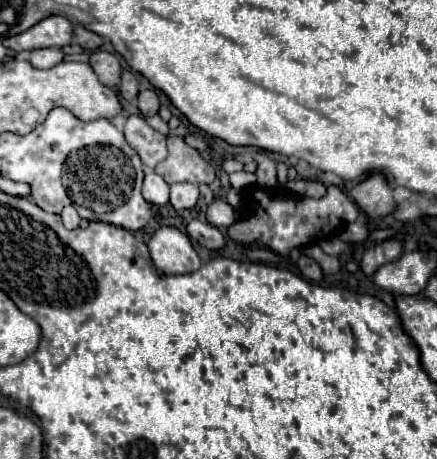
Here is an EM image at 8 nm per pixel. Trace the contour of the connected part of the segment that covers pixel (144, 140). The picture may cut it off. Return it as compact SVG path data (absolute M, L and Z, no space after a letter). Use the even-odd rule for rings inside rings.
M129 115L125 123L125 139L137 151L141 161L149 167L155 167L167 157L165 135L147 125L141 115Z

